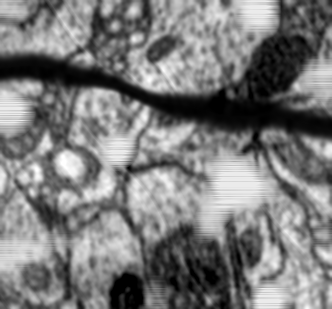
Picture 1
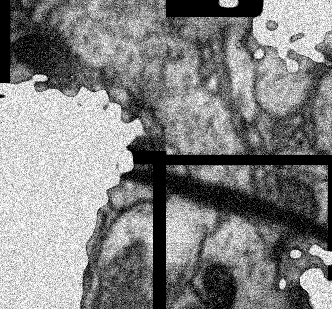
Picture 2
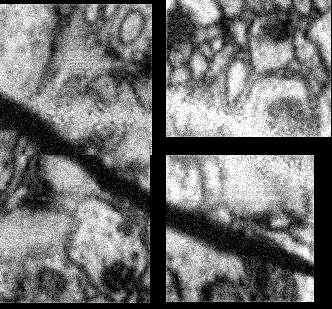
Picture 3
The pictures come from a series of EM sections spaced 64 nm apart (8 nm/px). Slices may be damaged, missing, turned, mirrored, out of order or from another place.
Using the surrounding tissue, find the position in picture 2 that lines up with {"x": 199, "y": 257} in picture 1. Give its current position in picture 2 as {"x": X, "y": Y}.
{"x": 130, "y": 257}

